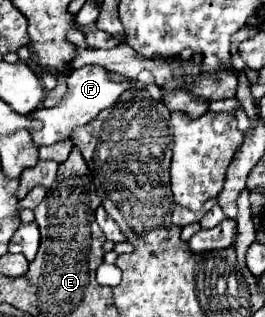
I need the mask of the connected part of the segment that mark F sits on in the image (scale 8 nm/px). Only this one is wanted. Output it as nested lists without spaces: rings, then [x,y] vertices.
[[[85,65],[81,69],[75,69],[67,77],[67,85],[69,85],[69,91],[67,91],[67,95],[63,97],[63,101],[57,107],[53,107],[53,109],[45,109],[43,107],[43,109],[37,109],[37,111],[31,113],[33,119],[43,123],[43,129],[31,133],[33,143],[37,147],[51,145],[51,143],[57,143],[61,139],[69,139],[69,135],[71,135],[71,131],[75,127],[85,125],[91,119],[95,119],[99,111],[111,107],[117,101],[117,97],[127,89],[125,83],[119,83],[119,81],[111,79],[109,71],[105,67],[97,67],[97,65]]]

